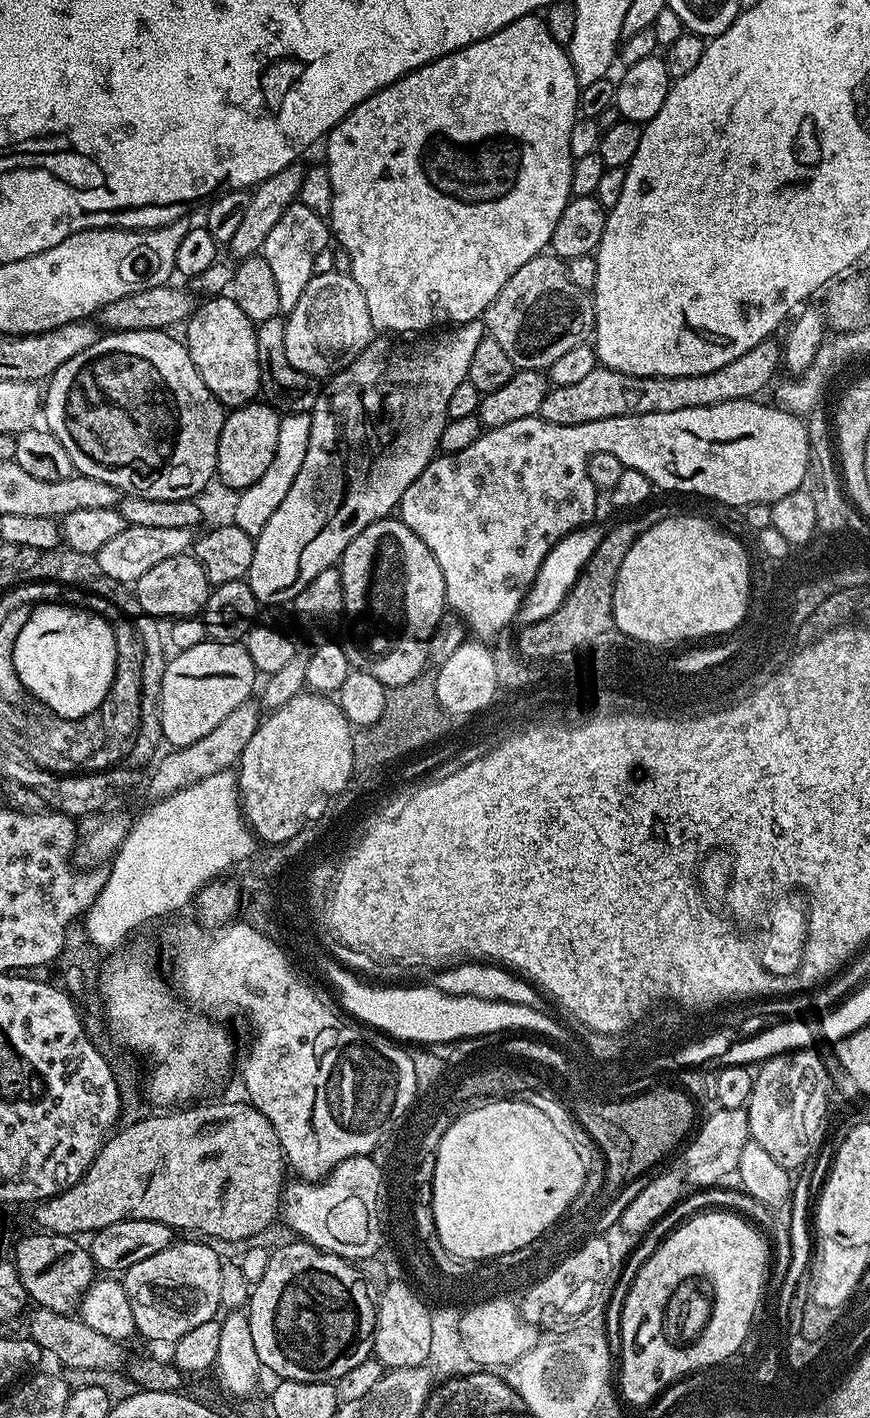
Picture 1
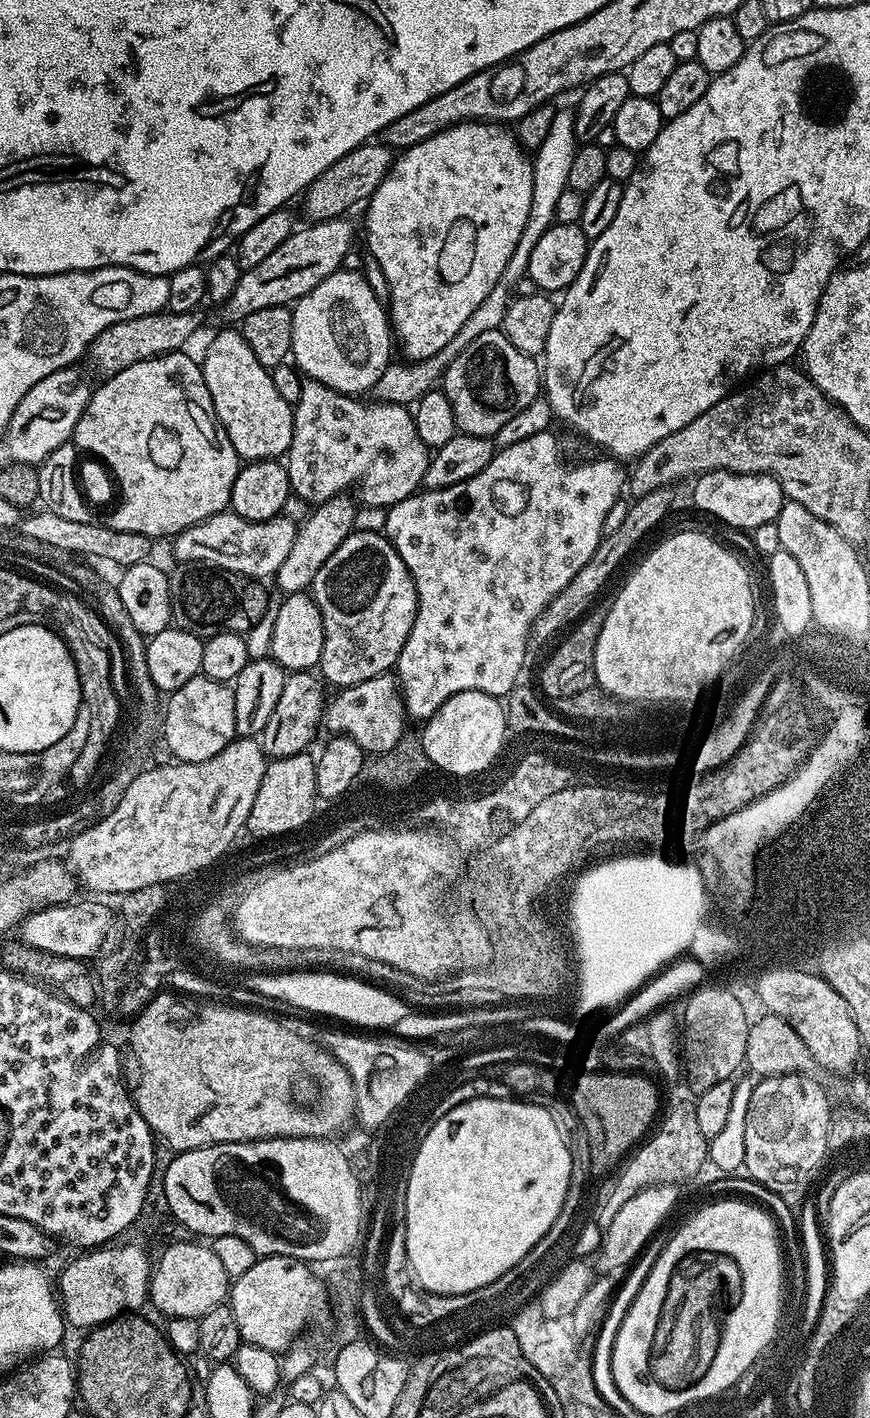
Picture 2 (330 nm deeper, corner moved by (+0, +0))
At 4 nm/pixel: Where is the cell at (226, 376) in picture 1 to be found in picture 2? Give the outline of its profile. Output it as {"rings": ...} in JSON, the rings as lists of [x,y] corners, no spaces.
{"rings":[[[232,326],[225,327],[223,330],[225,332],[218,333],[209,342],[208,349],[204,352],[204,360],[202,359],[206,390],[210,390],[216,419],[220,427],[224,429],[224,433],[230,438],[241,461],[275,460],[283,457],[292,441],[293,405],[287,404],[282,394],[278,394],[278,389],[272,381],[271,371],[264,368],[262,362],[258,362],[258,358],[254,358],[254,350],[250,350],[243,331]]]}

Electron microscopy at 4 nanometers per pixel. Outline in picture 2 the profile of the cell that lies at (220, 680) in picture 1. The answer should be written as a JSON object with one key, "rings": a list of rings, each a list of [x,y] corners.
{"rings":[[[203,674],[190,678],[186,686],[174,690],[168,697],[168,705],[162,708],[162,744],[173,752],[179,763],[206,762],[206,758],[214,758],[218,750],[226,750],[232,740],[237,739],[235,730],[235,694],[225,681],[215,680]]]}

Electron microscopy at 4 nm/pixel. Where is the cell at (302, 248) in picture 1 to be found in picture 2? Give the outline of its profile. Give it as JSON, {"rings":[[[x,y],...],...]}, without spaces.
{"rings":[[[301,379],[302,394],[298,398],[292,410],[292,441],[286,453],[286,467],[288,470],[288,481],[292,487],[292,496],[303,500],[308,506],[317,506],[326,503],[328,500],[347,493],[355,484],[360,484],[361,505],[369,504],[372,508],[381,508],[387,510],[392,505],[402,502],[406,497],[413,495],[423,485],[424,475],[426,474],[426,466],[430,459],[430,450],[422,442],[422,438],[418,438],[418,430],[412,421],[411,411],[403,404],[386,404],[381,402],[371,402],[372,404],[363,404],[363,399],[357,398],[352,394],[341,394],[336,392],[330,386],[326,386],[317,380]]]}

